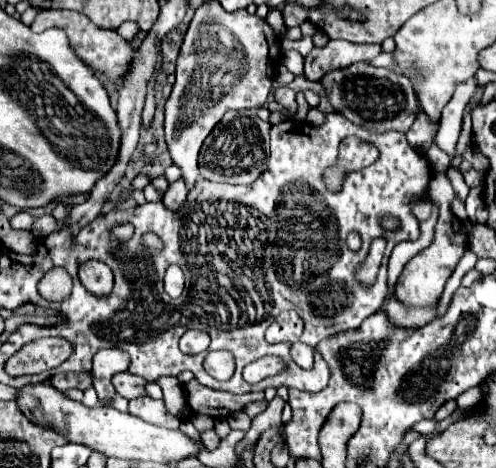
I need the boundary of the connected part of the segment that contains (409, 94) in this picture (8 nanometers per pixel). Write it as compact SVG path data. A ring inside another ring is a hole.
M366 61L354 63L346 69L334 69L320 79L328 101L332 103L334 111L342 113L354 125L372 131L372 133L386 133L386 131L400 131L408 133L416 113L418 101L412 89L408 89L408 79L390 69L378 69L368 65Z

